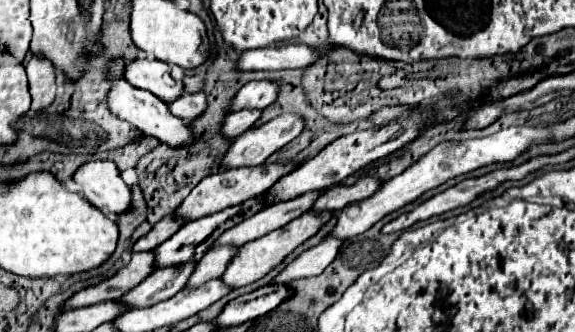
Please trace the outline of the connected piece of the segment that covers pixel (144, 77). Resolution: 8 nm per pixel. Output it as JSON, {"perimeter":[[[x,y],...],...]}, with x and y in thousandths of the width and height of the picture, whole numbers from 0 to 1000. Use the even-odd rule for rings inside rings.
{"perimeter":[[[238,172],[221,184],[217,238],[252,274],[263,274],[287,310],[304,304],[318,280],[318,250],[297,232],[297,208],[290,190],[259,172]]]}

